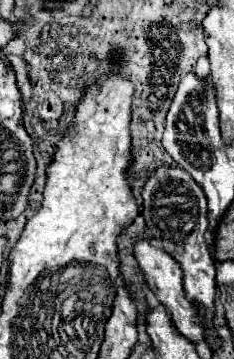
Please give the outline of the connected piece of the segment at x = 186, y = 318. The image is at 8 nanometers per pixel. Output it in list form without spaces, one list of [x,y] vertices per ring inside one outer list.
[[[145,238],[137,240],[135,246],[133,246],[133,250],[135,250],[135,258],[137,258],[137,262],[139,262],[139,268],[141,268],[143,274],[145,274],[145,280],[147,280],[149,288],[153,290],[153,294],[157,296],[157,300],[167,308],[167,312],[169,312],[169,316],[171,316],[175,328],[177,328],[185,338],[189,338],[191,342],[203,340],[203,326],[201,326],[201,322],[199,322],[199,314],[197,314],[195,306],[185,298],[185,292],[183,292],[183,274],[181,274],[179,264],[177,264],[165,250],[157,248],[151,240],[145,240]]]

